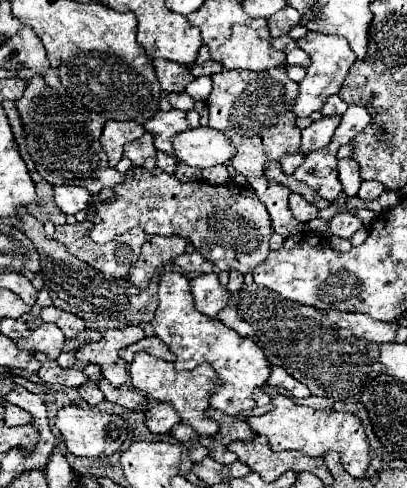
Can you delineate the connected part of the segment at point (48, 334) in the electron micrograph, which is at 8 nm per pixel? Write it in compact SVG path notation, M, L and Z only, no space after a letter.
M42 324L38 326L32 336L28 338L20 338L16 340L16 346L28 352L44 352L50 360L56 360L60 350L62 350L62 342L66 338L62 336L62 330L56 324Z

